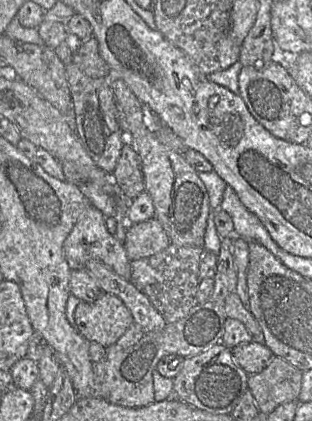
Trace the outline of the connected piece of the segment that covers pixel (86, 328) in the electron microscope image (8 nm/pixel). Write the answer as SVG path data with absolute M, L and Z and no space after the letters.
M109 293L92 303L80 301L74 316L79 333L105 348L114 345L134 321L123 301Z

